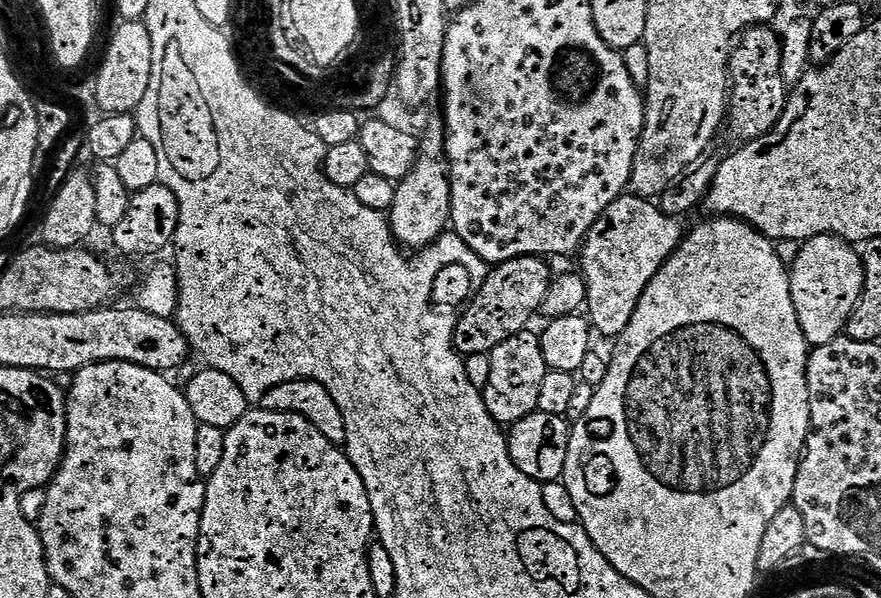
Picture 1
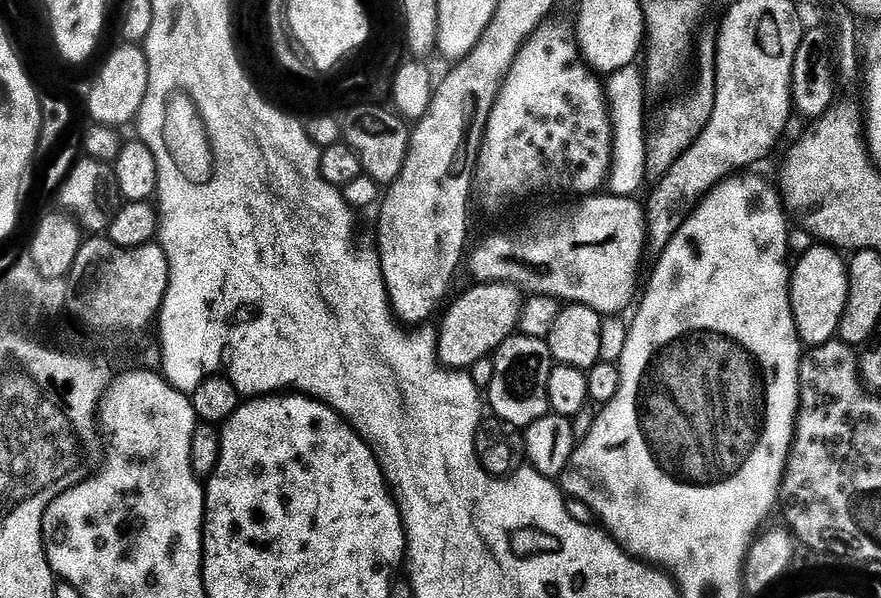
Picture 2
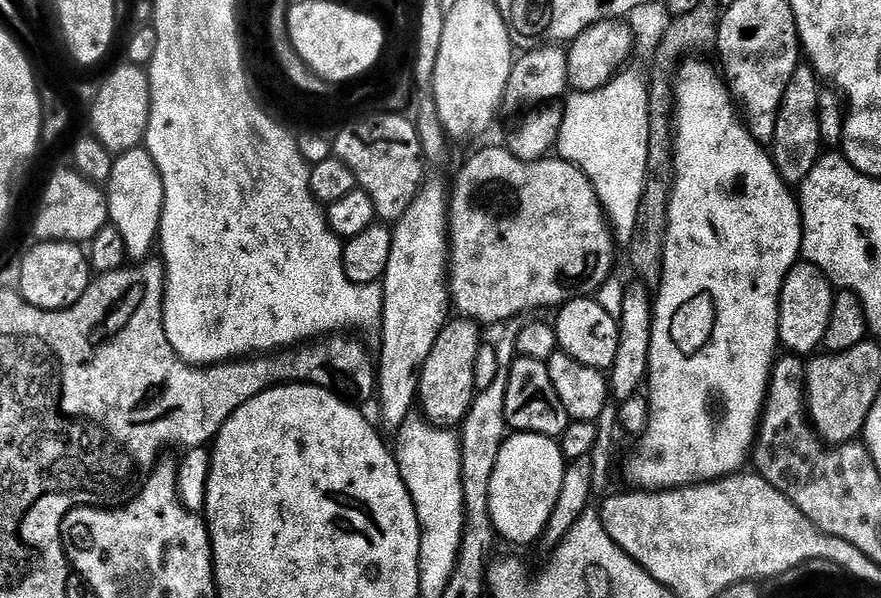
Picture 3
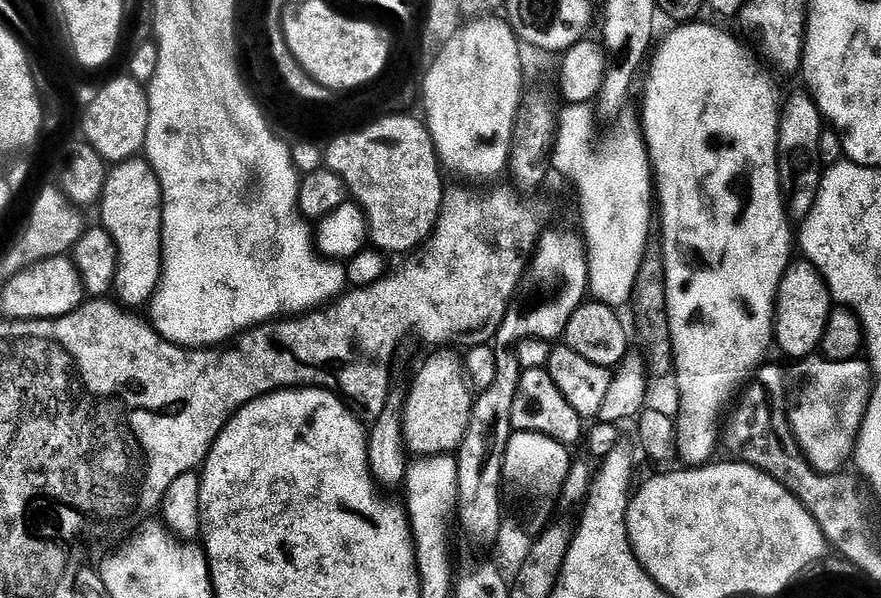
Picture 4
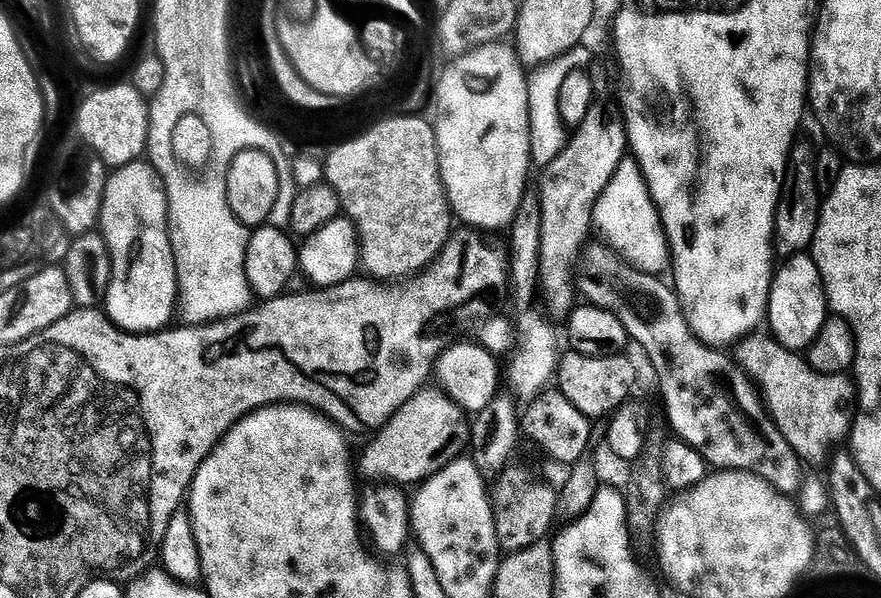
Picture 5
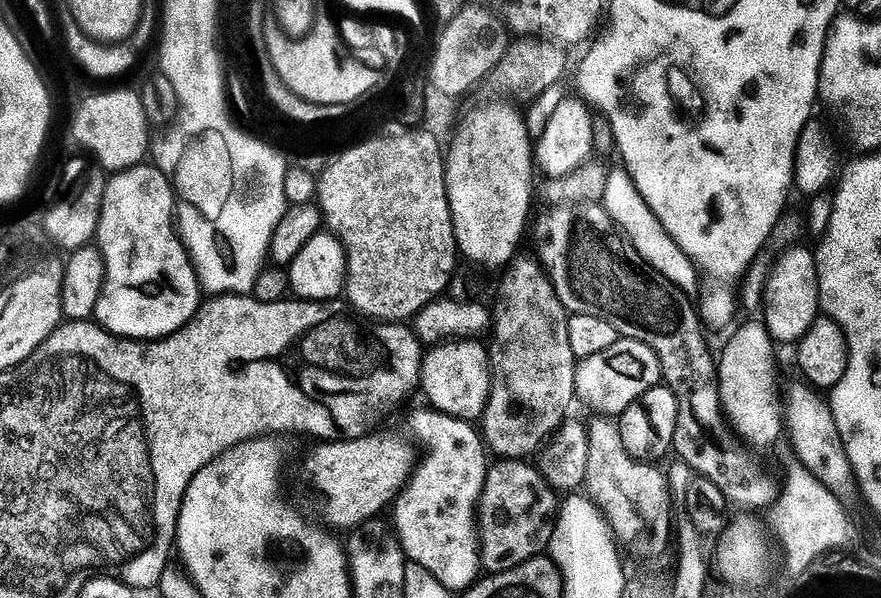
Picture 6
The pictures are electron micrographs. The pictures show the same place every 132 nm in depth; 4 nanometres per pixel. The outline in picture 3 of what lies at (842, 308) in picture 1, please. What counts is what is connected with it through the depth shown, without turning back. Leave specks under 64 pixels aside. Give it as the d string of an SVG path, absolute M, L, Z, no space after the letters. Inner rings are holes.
M797 262L786 274L780 291L780 344L789 353L801 358L807 352L815 353L823 345L824 335L830 326L834 285L818 266ZM815 348L817 348L815 350Z

